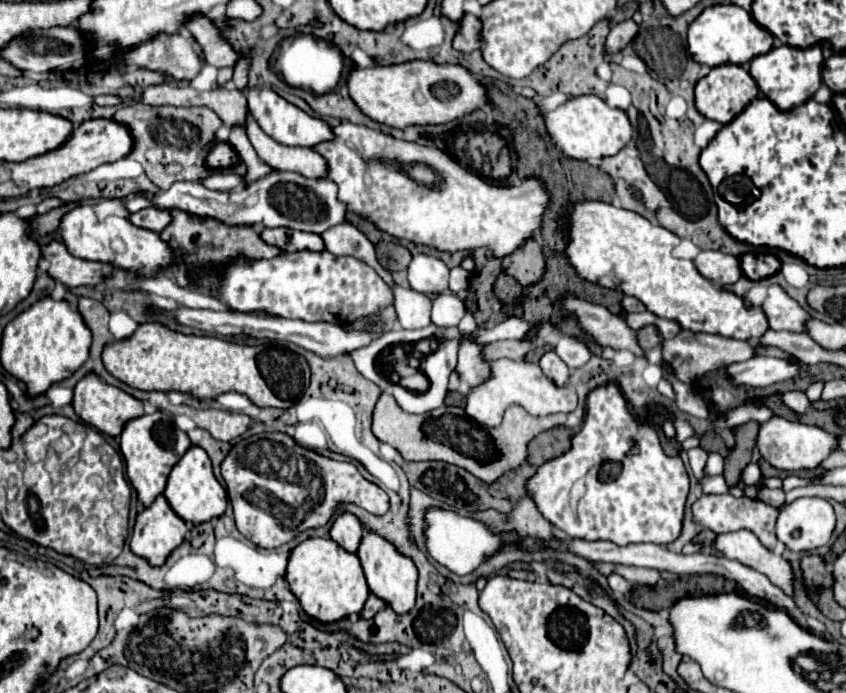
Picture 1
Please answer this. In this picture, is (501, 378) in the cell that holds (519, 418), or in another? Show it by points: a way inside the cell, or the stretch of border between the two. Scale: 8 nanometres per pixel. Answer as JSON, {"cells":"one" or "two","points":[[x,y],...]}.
{"cells":"two","points":[[478,422],[488,428],[496,427],[501,424],[505,411],[514,404],[524,407],[526,412],[534,416],[549,416],[550,414],[559,413]]}

